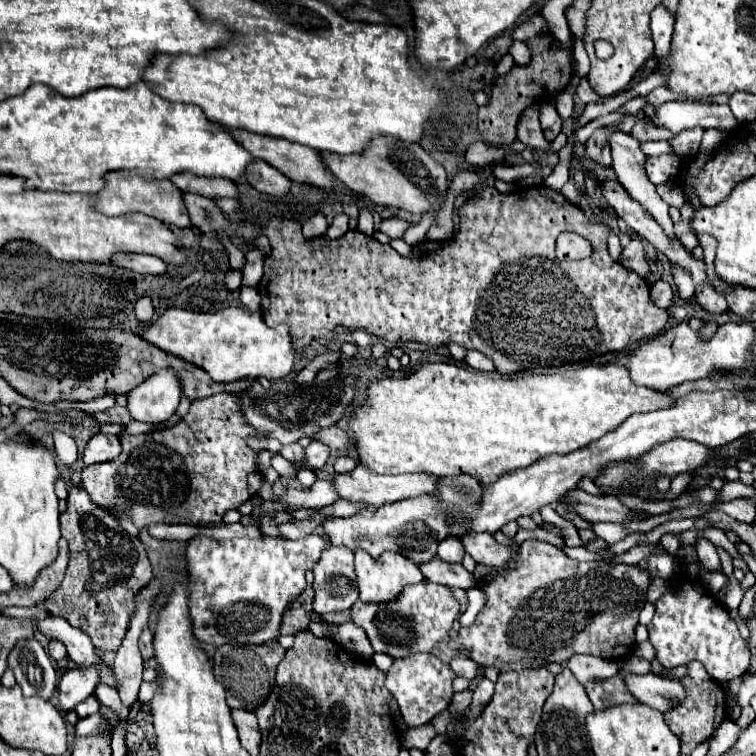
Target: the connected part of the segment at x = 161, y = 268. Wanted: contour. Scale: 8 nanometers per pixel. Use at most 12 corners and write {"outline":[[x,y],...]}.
{"outline":[[119,254],[113,266],[161,276],[169,270],[151,254]]}

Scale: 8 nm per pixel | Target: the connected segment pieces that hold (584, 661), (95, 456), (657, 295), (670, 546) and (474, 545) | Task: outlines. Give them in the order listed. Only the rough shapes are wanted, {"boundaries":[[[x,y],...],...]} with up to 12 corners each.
{"boundaries":[[[573,656],[567,666],[583,684],[621,672],[617,660]],[[95,434],[85,462],[109,460],[121,452],[119,438]],[[667,280],[651,284],[651,298],[661,308],[673,306],[675,290]],[[669,532],[661,538],[671,554],[681,548],[681,534]],[[465,534],[461,542],[475,562],[503,566],[511,548],[491,534]]]}

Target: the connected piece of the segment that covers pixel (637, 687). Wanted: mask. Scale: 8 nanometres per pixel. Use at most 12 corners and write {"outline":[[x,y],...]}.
{"outline":[[625,672],[627,690],[659,712],[683,698],[675,680]]}

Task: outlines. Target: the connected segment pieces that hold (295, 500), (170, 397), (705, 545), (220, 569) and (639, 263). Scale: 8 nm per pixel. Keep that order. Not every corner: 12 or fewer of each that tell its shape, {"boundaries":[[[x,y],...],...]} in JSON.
{"boundaries":[[[327,480],[289,490],[281,502],[265,502],[273,516],[285,508],[323,508],[341,500]],[[159,370],[127,394],[133,420],[161,424],[175,414],[183,386]],[[701,534],[695,540],[699,564],[711,572],[721,568],[715,546]],[[197,536],[187,544],[195,636],[279,638],[329,546]],[[631,240],[619,262],[643,278],[650,273],[643,242]]]}

